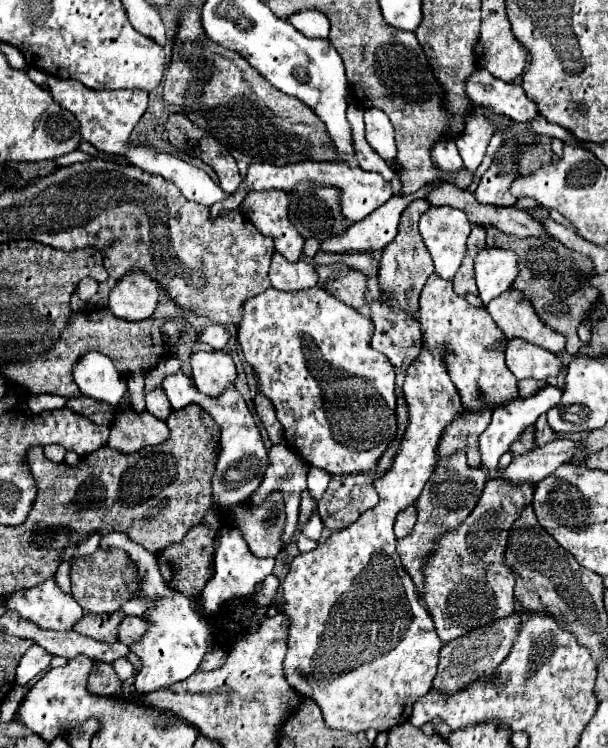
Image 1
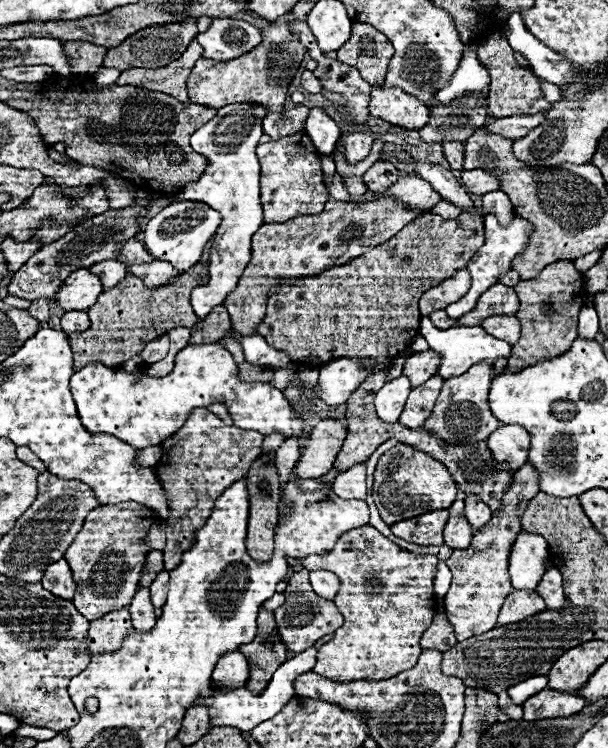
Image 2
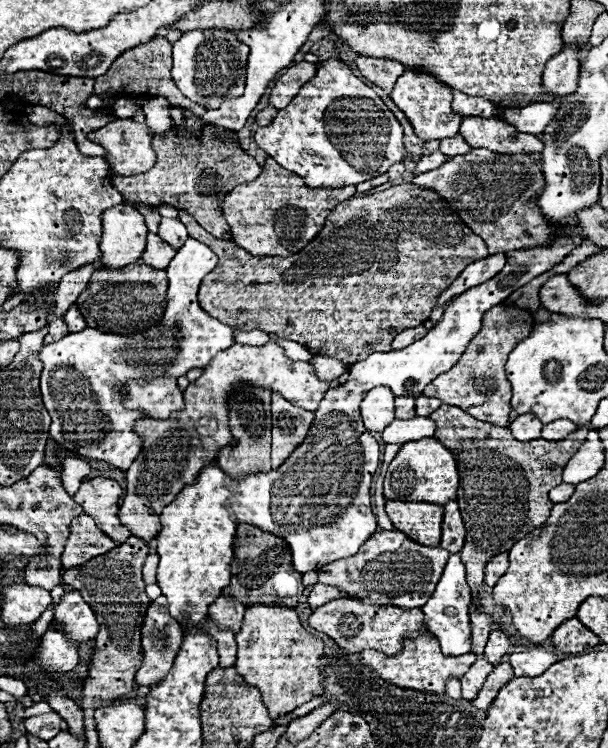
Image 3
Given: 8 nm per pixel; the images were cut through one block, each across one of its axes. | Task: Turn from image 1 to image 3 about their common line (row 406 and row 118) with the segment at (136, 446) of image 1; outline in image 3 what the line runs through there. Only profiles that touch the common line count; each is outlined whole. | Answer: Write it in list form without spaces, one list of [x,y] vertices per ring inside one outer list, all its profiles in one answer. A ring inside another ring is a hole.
[[[116,118],[104,128],[98,128],[88,134],[88,140],[104,146],[110,154],[110,172],[112,174],[122,174],[122,176],[132,176],[150,170],[156,164],[156,152],[152,150],[152,132],[146,122],[134,122],[132,118]]]

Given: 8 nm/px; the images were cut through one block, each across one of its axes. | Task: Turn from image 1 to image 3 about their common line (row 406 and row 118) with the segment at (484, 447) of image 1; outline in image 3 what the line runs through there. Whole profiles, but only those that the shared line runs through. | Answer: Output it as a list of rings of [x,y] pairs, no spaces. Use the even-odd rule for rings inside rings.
[[[548,102],[548,104],[530,104],[526,108],[500,108],[496,118],[506,118],[516,130],[528,132],[528,134],[542,134],[544,126],[548,126],[560,108],[560,102]]]

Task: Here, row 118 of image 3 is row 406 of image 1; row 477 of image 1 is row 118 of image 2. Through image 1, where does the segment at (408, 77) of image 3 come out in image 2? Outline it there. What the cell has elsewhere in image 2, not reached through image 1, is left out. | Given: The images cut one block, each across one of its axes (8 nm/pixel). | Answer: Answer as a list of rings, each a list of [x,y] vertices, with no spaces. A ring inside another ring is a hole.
[[[374,86],[368,110],[372,116],[406,130],[420,130],[430,120],[430,108],[400,88]]]

